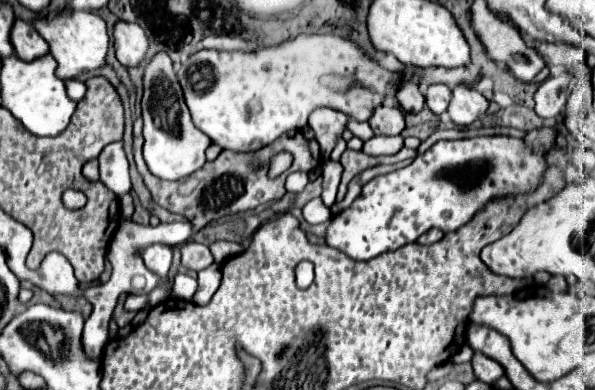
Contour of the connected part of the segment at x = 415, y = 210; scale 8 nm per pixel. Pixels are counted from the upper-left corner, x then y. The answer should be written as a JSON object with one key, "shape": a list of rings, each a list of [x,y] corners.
{"shape":[[[478,136],[468,140],[440,140],[426,154],[420,154],[410,166],[384,176],[376,176],[368,184],[364,184],[360,196],[346,210],[330,218],[324,240],[328,246],[342,250],[354,260],[376,258],[382,252],[398,250],[408,242],[416,242],[416,238],[430,228],[442,228],[442,232],[460,228],[492,198],[534,190],[540,184],[546,168],[548,166],[544,164],[542,154],[532,152],[520,138]]]}

